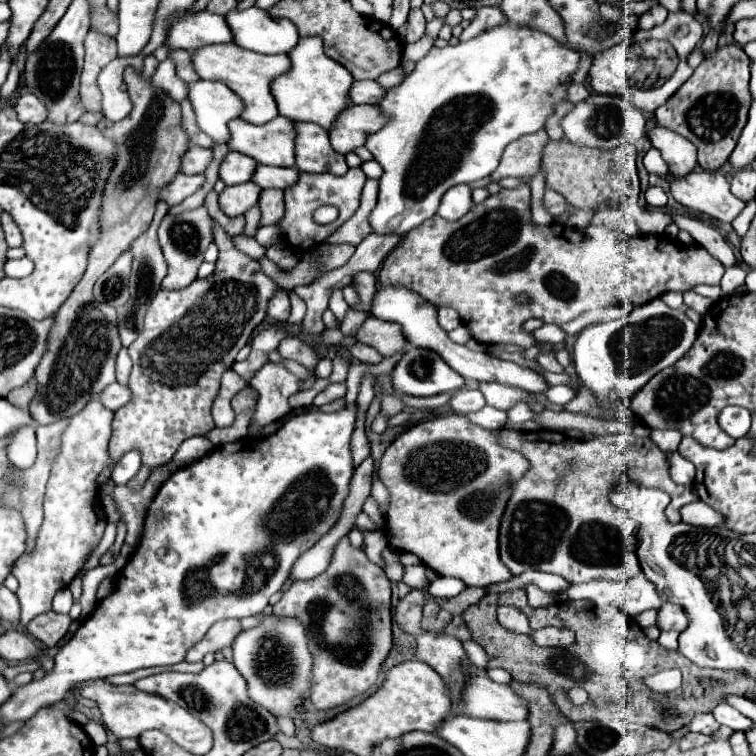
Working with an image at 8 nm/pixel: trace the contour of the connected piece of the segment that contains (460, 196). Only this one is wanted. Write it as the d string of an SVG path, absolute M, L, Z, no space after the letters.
M455 185L443 195L437 215L447 221L457 221L471 209L471 205L471 189L467 185Z

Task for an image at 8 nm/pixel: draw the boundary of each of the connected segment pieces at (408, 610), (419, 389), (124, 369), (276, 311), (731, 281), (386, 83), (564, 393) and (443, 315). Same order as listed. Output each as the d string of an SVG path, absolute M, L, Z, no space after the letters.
M407 593L403 599L399 599L397 607L395 607L395 623L409 635L413 637L419 637L421 635L421 629L419 629L419 623L421 623L421 607L425 603L425 597L423 593Z
M409 347L399 365L391 373L393 387L411 397L433 397L447 391L457 391L465 379L447 367L433 351Z
M123 347L119 351L116 359L116 379L123 385L128 384L129 375L131 371L131 357L127 355L127 349Z
M277 289L275 295L269 301L267 315L273 317L275 321L287 321L289 311L291 311L291 307L289 307L289 293L285 289Z
M727 267L723 279L721 279L721 289L723 289L723 295L729 295L733 293L737 287L743 285L745 281L745 271L741 267Z
M397 67L397 69L391 69L391 71L383 73L383 75L377 79L377 83L379 83L383 89L391 89L391 87L399 85L401 79L403 79L403 69Z
M557 385L557 387L549 387L547 391L547 399L555 405L567 405L571 399L575 397L575 391L569 385Z
M439 309L439 325L445 331L453 331L455 327L461 325L461 319L459 319L455 309Z

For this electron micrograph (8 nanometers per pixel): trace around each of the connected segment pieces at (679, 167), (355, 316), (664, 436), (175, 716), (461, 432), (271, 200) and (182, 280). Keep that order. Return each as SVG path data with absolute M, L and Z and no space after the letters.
M663 127L651 129L651 145L657 147L663 155L663 159L669 165L669 173L675 177L685 177L687 173L693 173L697 167L697 149L691 141L685 137L679 137L677 133L671 133Z
M349 309L347 315L343 317L343 323L341 323L341 331L343 331L343 335L355 335L355 331L361 327L361 323L363 323L365 319L367 319L367 313Z
M651 431L651 439L659 445L659 449L663 449L667 453L667 449L671 449L671 453L677 451L681 435L679 431Z
M87 681L87 683L73 685L71 693L79 695L79 697L85 697L85 699L97 701L97 705L103 713L105 727L117 739L123 739L123 737L137 739L141 731L159 729L167 737L171 737L179 747L183 747L185 751L195 753L195 755L205 755L213 745L211 729L207 729L207 725L203 725L197 717L187 713L187 709L183 709L183 707L175 705L173 701L167 701L159 695L137 691L133 685L111 685L107 681Z
M451 413L423 421L399 435L385 451L379 465L379 479L391 495L387 511L387 541L395 551L409 551L435 569L465 581L469 587L485 587L507 581L511 573L499 559L499 523L509 501L511 485L527 473L527 459L499 443L495 431L471 423L465 415Z
M263 189L261 197L259 197L259 207L263 211L261 227L279 223L283 219L283 213L285 213L283 191L279 191L279 189Z
M205 207L181 213L181 215L165 215L159 227L159 245L163 249L169 273L163 279L161 289L185 289L197 279L197 269L203 263L203 253L211 243L211 217Z

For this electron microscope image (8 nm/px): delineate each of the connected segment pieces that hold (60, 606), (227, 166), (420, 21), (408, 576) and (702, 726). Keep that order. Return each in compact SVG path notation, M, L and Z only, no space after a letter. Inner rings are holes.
M61 589L53 599L53 611L57 613L69 613L71 605L73 605L73 597L69 589Z
M229 151L219 167L219 179L225 181L225 185L239 185L251 179L255 167L257 167L255 159Z
M411 9L409 11L409 21L407 21L407 33L405 33L405 39L407 43L415 43L417 39L423 37L425 33L425 17L423 17L423 11L421 9Z
M407 565L407 567L403 567L403 571L405 571L405 575L403 575L403 583L405 585L415 587L415 589L421 589L421 587L429 585L429 581L425 577L425 567L423 565L419 565L419 567Z
M697 713L687 725L687 731L695 731L695 733L703 733L703 735L711 735L715 729L719 727L719 723L709 715L709 713Z

